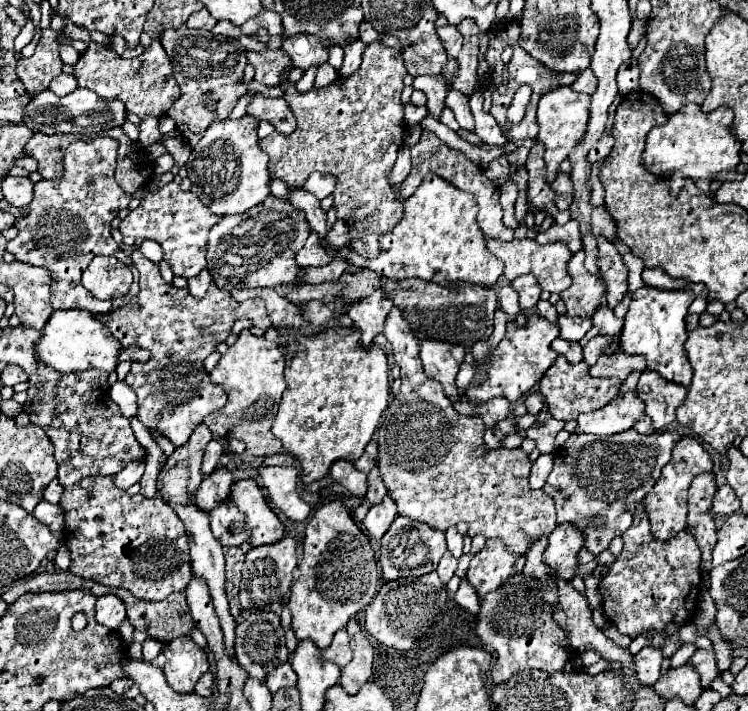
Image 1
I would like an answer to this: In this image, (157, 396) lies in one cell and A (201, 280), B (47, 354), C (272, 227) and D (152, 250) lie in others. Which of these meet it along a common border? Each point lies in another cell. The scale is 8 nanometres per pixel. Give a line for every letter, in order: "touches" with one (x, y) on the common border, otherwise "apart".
A: touches (195, 296)
B: touches (110, 331)
C: touches (220, 288)
D: touches (146, 257)

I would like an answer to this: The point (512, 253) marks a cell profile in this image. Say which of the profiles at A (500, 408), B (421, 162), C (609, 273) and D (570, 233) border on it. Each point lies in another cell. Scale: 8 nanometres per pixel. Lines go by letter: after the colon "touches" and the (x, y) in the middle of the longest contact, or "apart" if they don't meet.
A: apart
B: touches (500, 239)
C: apart
D: touches (553, 242)

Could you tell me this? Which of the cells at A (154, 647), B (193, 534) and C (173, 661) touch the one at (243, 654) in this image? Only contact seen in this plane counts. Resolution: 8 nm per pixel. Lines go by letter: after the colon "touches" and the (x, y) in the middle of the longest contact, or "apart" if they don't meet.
A: apart
B: touches (234, 638)
C: apart

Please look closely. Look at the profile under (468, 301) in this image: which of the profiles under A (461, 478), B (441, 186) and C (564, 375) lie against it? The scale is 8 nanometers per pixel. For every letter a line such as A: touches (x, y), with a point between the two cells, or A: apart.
A: touches (408, 322)
B: touches (445, 286)
C: apart

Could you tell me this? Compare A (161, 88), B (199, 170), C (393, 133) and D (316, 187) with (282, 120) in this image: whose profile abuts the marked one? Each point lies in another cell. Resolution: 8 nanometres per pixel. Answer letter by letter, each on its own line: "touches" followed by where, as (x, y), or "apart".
A: apart
B: touches (254, 115)
C: touches (294, 118)
D: apart

